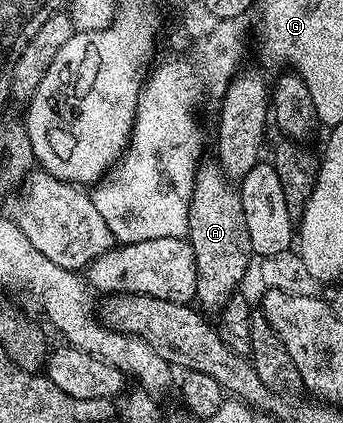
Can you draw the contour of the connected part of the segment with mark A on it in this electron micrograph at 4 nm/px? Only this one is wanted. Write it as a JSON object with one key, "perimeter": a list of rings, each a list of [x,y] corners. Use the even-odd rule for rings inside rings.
{"perimeter":[[[205,161],[198,166],[189,206],[187,238],[197,266],[196,302],[206,312],[220,312],[226,301],[238,294],[240,287],[237,286],[244,281],[249,262],[254,262],[255,256],[251,233],[247,233],[247,217],[243,213],[241,192],[216,161]]]}

